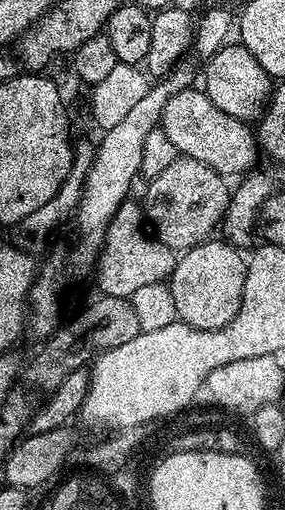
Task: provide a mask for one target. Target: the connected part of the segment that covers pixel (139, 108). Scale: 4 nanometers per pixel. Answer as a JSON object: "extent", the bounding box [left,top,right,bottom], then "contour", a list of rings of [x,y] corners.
{"extent":[28,59,200,339],"contour":[[[183,59],[177,65],[170,68],[170,72],[161,78],[162,85],[150,87],[144,99],[138,100],[136,107],[130,108],[129,114],[116,127],[105,130],[101,134],[102,142],[97,142],[94,151],[94,162],[86,176],[86,182],[82,184],[82,198],[78,204],[78,208],[72,214],[72,222],[74,221],[74,234],[70,237],[70,242],[62,241],[54,250],[49,250],[50,258],[46,262],[41,262],[40,268],[37,270],[34,282],[30,288],[28,298],[28,329],[38,336],[38,339],[45,339],[59,328],[62,317],[62,292],[69,285],[78,285],[86,276],[91,276],[92,270],[95,268],[99,253],[106,243],[106,232],[112,223],[112,219],[116,215],[116,211],[131,196],[130,184],[133,183],[134,177],[140,174],[140,151],[144,151],[144,139],[148,136],[148,131],[159,128],[162,119],[162,109],[166,105],[166,100],[172,95],[176,95],[180,91],[191,88],[195,84],[194,76],[199,76],[200,65],[191,59]]]}

